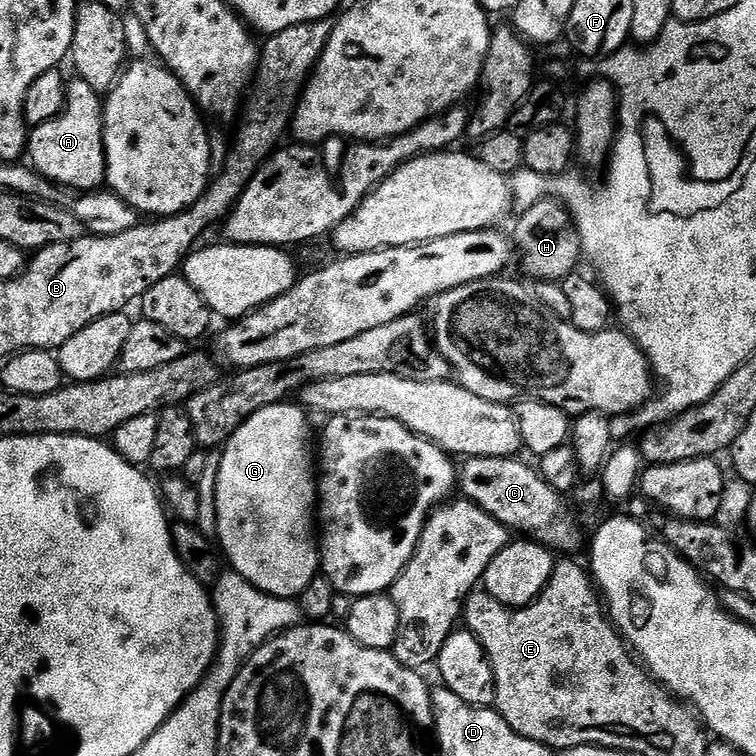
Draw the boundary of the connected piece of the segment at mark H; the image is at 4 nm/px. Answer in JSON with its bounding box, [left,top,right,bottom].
[510,198,582,282]

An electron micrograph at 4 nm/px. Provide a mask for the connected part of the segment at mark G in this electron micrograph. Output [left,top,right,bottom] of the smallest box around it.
[216,403,321,597]

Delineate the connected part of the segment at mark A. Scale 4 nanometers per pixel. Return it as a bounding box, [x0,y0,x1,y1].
[26,78,108,194]

